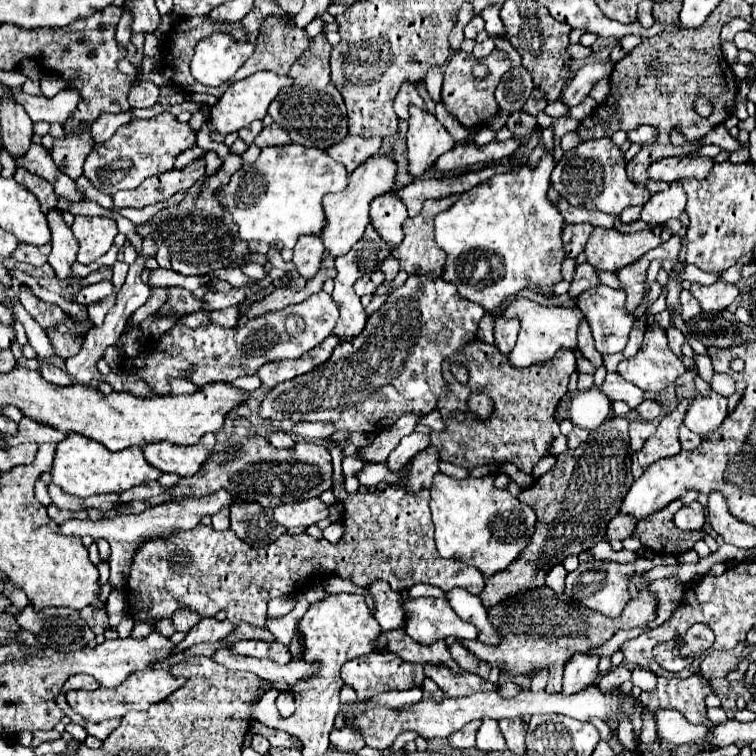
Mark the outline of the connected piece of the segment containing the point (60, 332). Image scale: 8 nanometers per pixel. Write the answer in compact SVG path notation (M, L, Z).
M65 325L47 329L47 335L49 335L51 341L53 341L53 351L55 351L55 355L59 355L59 357L63 357L63 359L77 355L79 349L81 349L81 341L73 339L73 337L69 335L69 329L67 329Z

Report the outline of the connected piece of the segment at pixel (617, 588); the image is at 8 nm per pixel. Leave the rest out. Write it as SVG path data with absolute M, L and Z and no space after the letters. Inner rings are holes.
M639 559L633 565L621 565L621 563L609 563L609 561L591 561L591 563L581 563L575 571L567 573L567 585L565 585L565 595L575 599L577 603L605 615L605 617L619 617L623 607L627 605L629 589L627 589L627 579L633 577L635 573L643 573L651 567L655 567L661 559Z

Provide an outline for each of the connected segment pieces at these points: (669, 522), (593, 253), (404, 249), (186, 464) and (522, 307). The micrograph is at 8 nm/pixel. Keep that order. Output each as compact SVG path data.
M673 501L665 509L653 513L651 517L645 517L643 521L637 523L637 529L633 531L631 537L637 537L643 545L643 549L647 549L655 555L661 555L661 553L681 555L681 553L693 549L693 545L699 539L705 539L707 533L705 533L705 529L701 529L701 533L677 529L677 525L673 523L673 515L679 507L681 507L681 503L677 505L677 501Z
M595 227L587 247L587 263L601 271L615 271L623 265L637 261L643 253L655 249L661 243L659 235L651 229L639 233L619 233L615 229Z
M449 195L449 197L443 197L443 199L429 199L423 203L423 209L417 217L409 217L405 223L403 223L403 233L405 233L405 239L401 241L401 245L397 245L391 255L399 261L399 267L403 271L407 271L409 275L425 275L429 273L431 277L439 277L441 271L443 271L443 265L445 265L445 253L443 249L435 243L435 237L433 237L433 219L437 213L449 209L453 205L457 197L455 195Z
M205 433L197 445L169 445L169 441L157 441L145 445L145 459L161 469L163 473L175 473L179 477L189 477L199 471L199 467L209 457L209 451L215 445L215 435Z
M517 299L509 305L509 309L505 309L505 317L509 319L519 319L521 323L521 331L519 331L519 339L515 343L515 347L509 351L509 357L505 357L513 367L529 367L535 363L543 363L549 361L561 347L567 349L575 349L577 347L577 327L579 321L583 317L583 313L573 307L543 307L537 305L529 299Z

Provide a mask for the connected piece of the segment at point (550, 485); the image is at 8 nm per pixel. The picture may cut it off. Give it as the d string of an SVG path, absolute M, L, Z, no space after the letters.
M609 417L609 421L599 425L597 431L593 429L589 439L577 449L557 455L555 465L521 493L519 499L537 513L535 533L521 557L517 557L509 569L487 579L481 593L485 607L503 601L507 595L545 585L545 575L555 563L563 563L565 557L579 555L603 539L607 523L617 515L621 501L633 483L627 427L629 421L625 417Z

